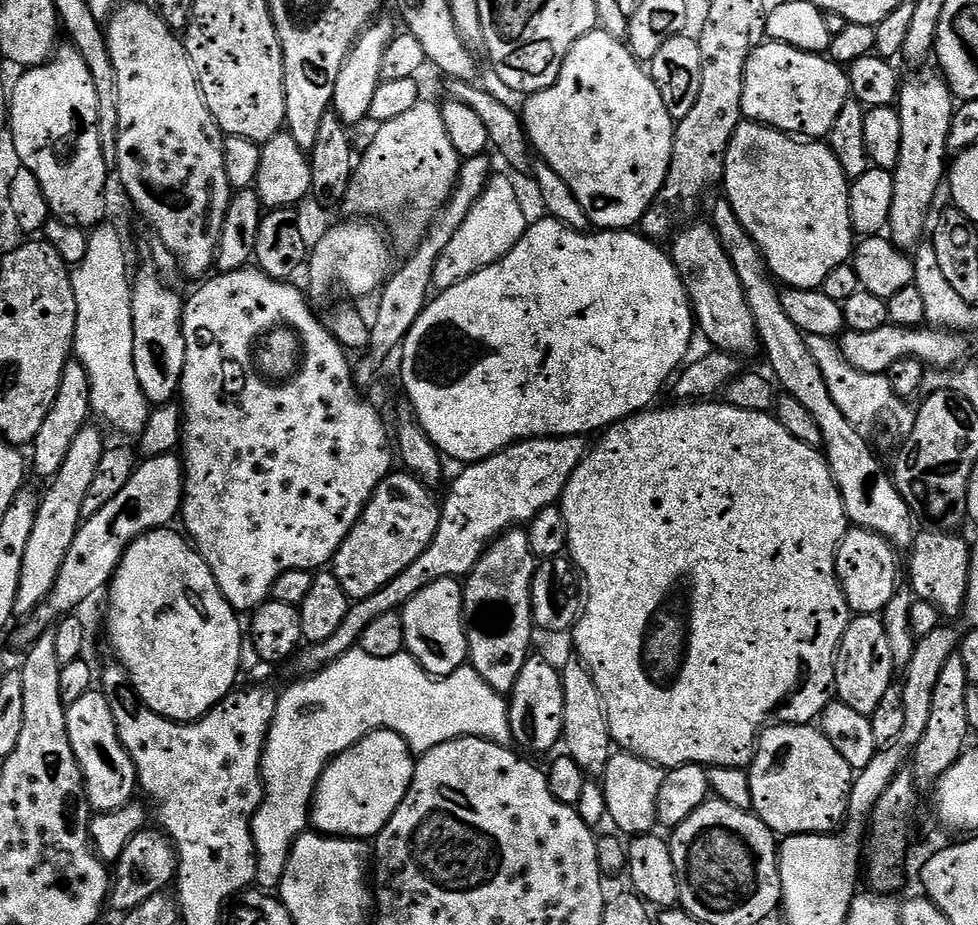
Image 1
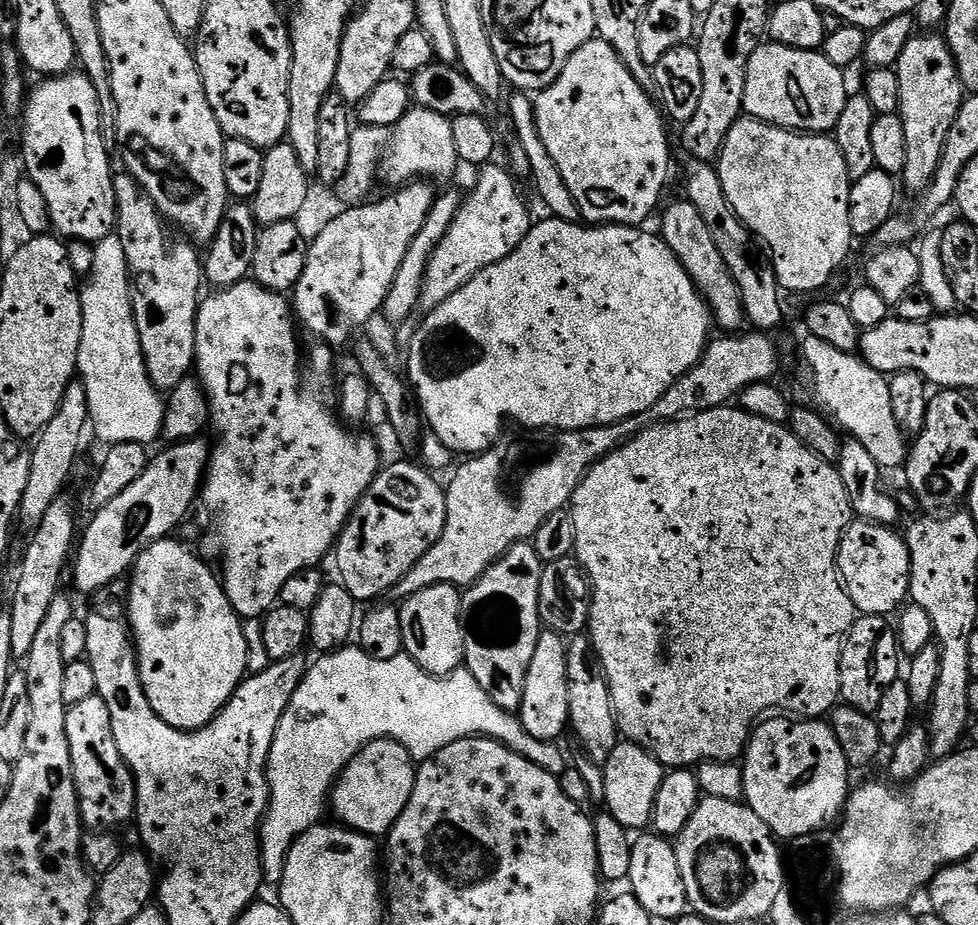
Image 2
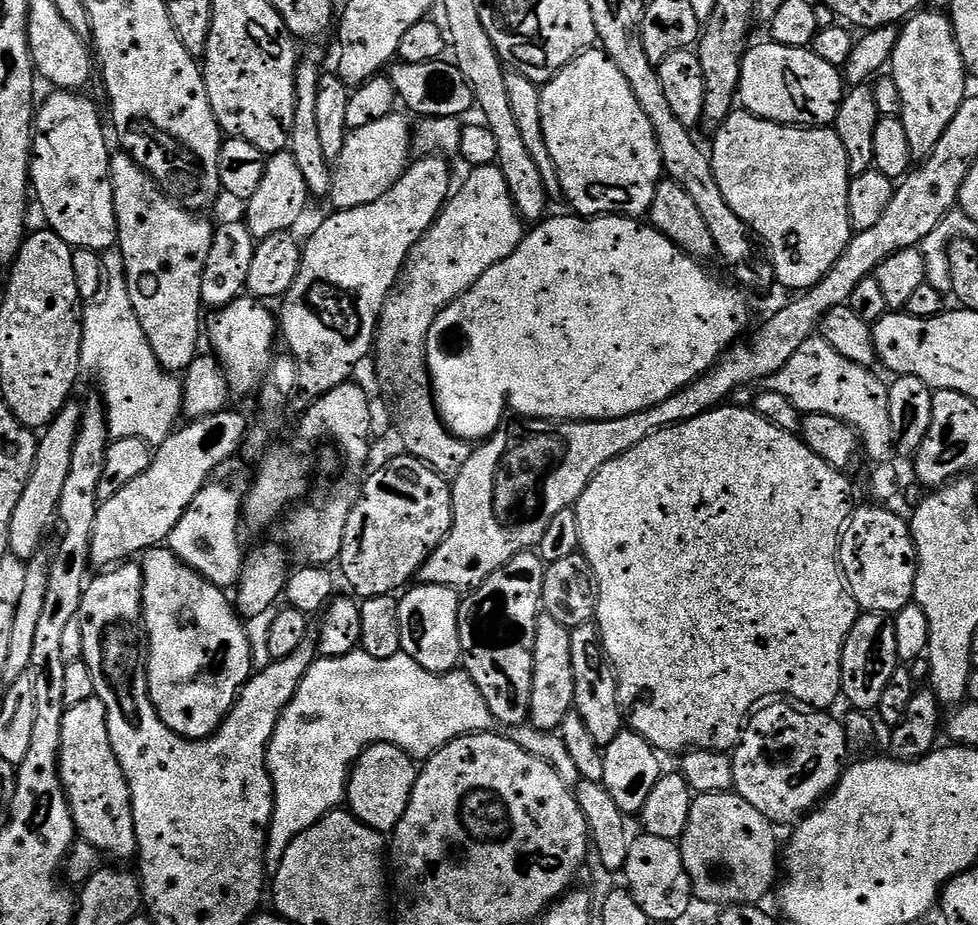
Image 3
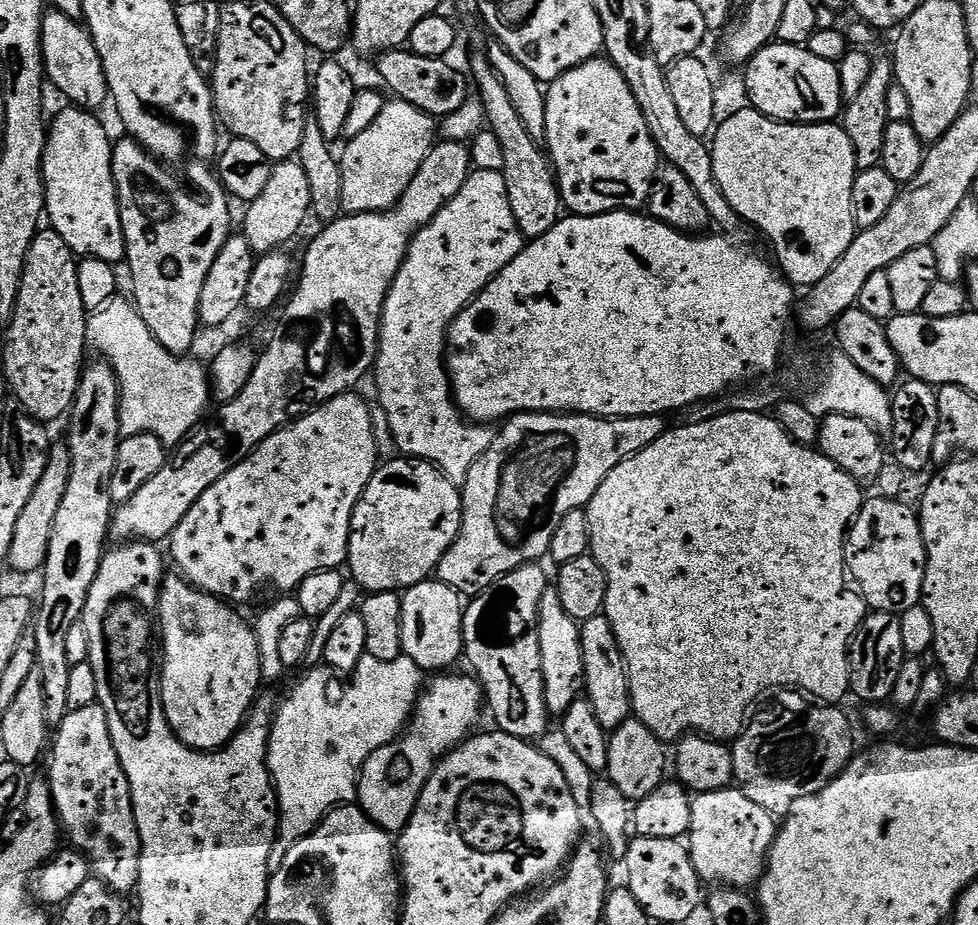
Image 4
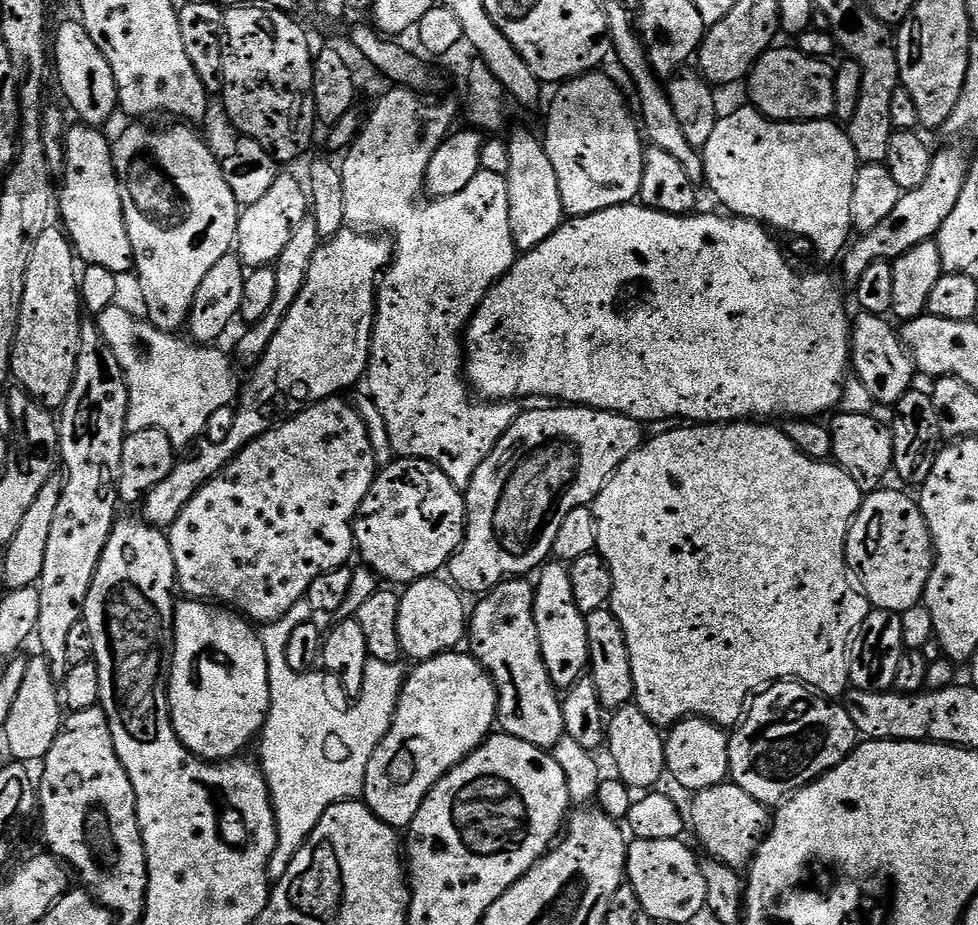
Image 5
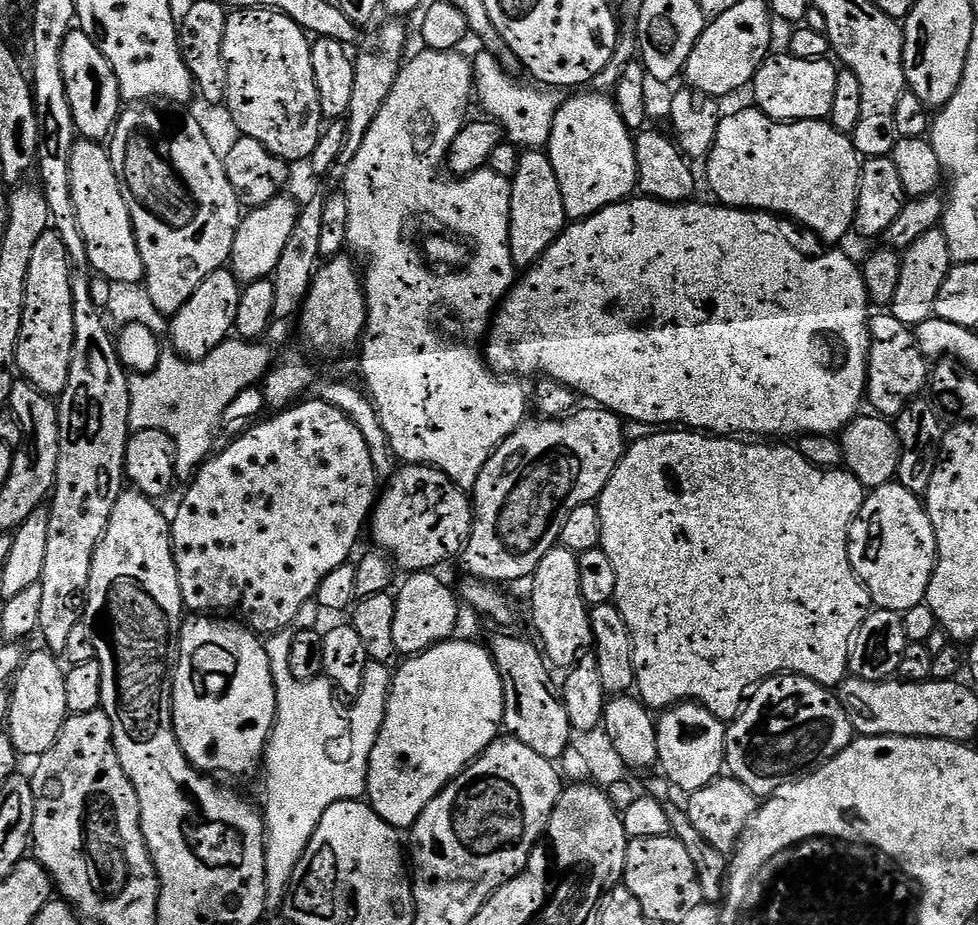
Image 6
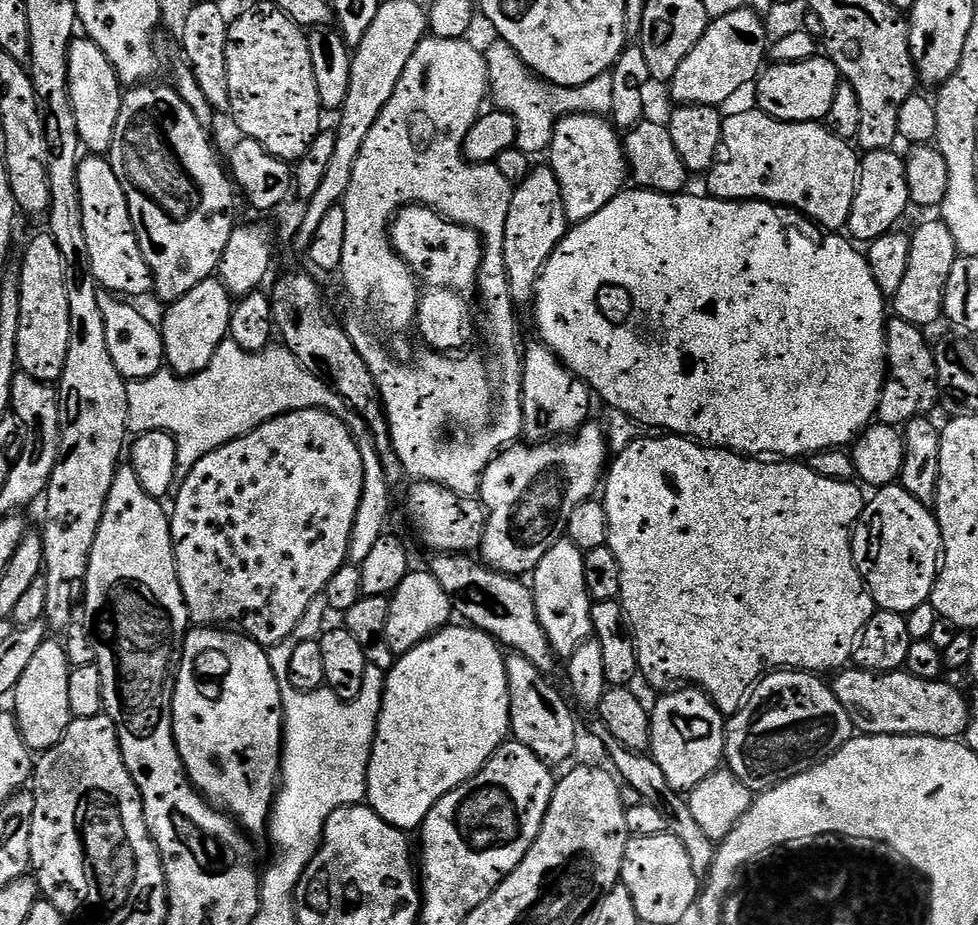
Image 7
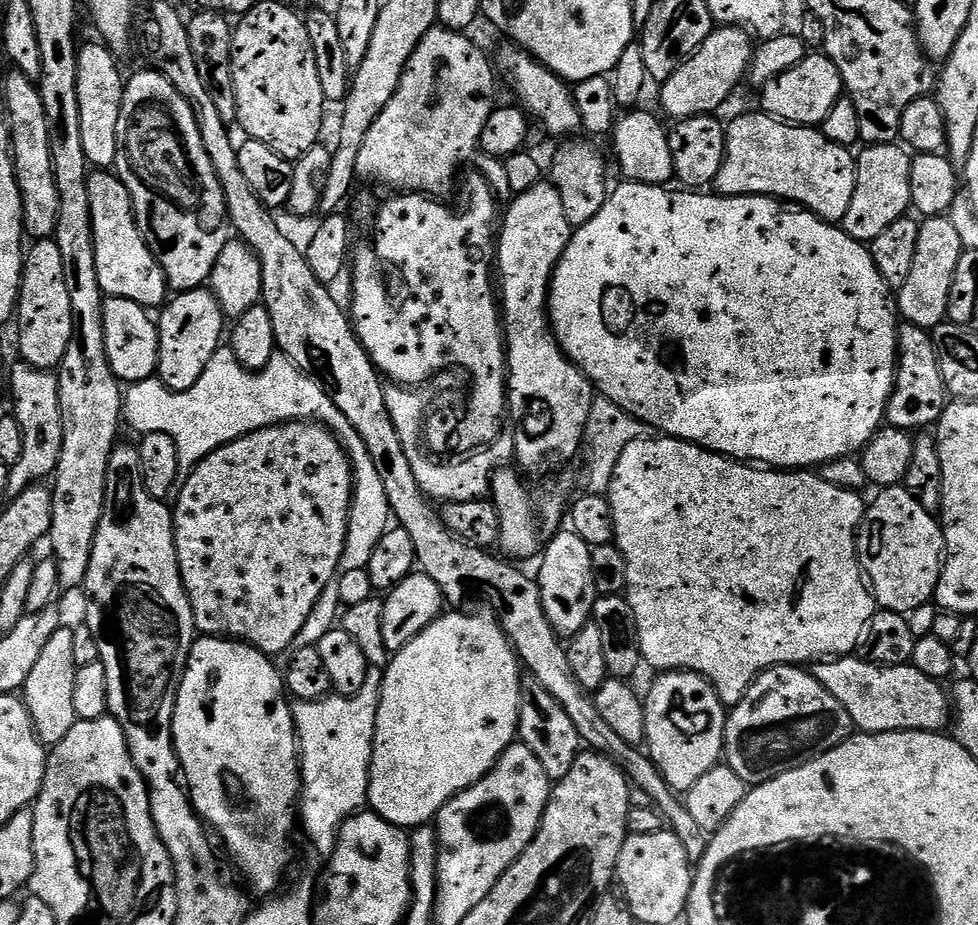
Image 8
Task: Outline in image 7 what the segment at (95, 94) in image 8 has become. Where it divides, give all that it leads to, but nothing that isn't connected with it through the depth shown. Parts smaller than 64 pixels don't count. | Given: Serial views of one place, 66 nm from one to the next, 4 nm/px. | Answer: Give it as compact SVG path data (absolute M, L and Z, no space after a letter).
M87 38L73 39L68 63L68 93L78 122L81 145L92 154L111 153L114 130L120 113L122 85L114 66L96 43Z

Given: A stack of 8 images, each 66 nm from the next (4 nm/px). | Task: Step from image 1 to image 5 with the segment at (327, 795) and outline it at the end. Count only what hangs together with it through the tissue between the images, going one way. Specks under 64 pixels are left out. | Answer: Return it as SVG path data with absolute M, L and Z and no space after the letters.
M467 651L444 652L429 660L419 661L413 668L416 669L407 673L404 686L400 689L400 701L390 730L374 750L364 775L363 803L379 820L397 830L407 829L433 786L450 769L461 764L483 740L487 740L497 723L494 682L488 677L488 671Z

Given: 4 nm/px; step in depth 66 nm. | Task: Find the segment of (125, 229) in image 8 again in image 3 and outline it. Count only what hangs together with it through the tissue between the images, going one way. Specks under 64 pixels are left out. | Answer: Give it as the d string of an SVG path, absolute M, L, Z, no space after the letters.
M56 90L51 93L53 96L49 98L48 101L41 103L39 105L37 114L36 114L36 133L32 137L32 187L31 191L34 193L34 200L40 203L40 208L44 211L44 220L47 227L53 232L54 234L58 234L58 238L62 238L62 242L66 242L68 245L71 246L72 249L78 248L85 248L86 250L94 250L98 253L105 253L109 250L115 249L117 247L118 241L116 239L116 211L114 210L114 194L112 193L112 177L110 175L110 151L108 152L108 144L104 141L104 128L100 125L100 112L98 109L95 108L94 105L91 104L90 101L87 100L86 97L80 96L84 94L77 94L75 91L72 90Z

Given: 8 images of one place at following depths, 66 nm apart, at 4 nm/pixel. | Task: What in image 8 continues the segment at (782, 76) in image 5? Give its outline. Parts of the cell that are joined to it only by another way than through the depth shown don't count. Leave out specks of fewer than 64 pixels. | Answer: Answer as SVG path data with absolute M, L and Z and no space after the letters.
M808 54L798 66L778 74L770 82L759 89L759 107L767 116L781 120L783 124L798 124L801 126L823 125L826 114L834 110L834 102L845 95L842 74L838 74L838 66L823 54Z

